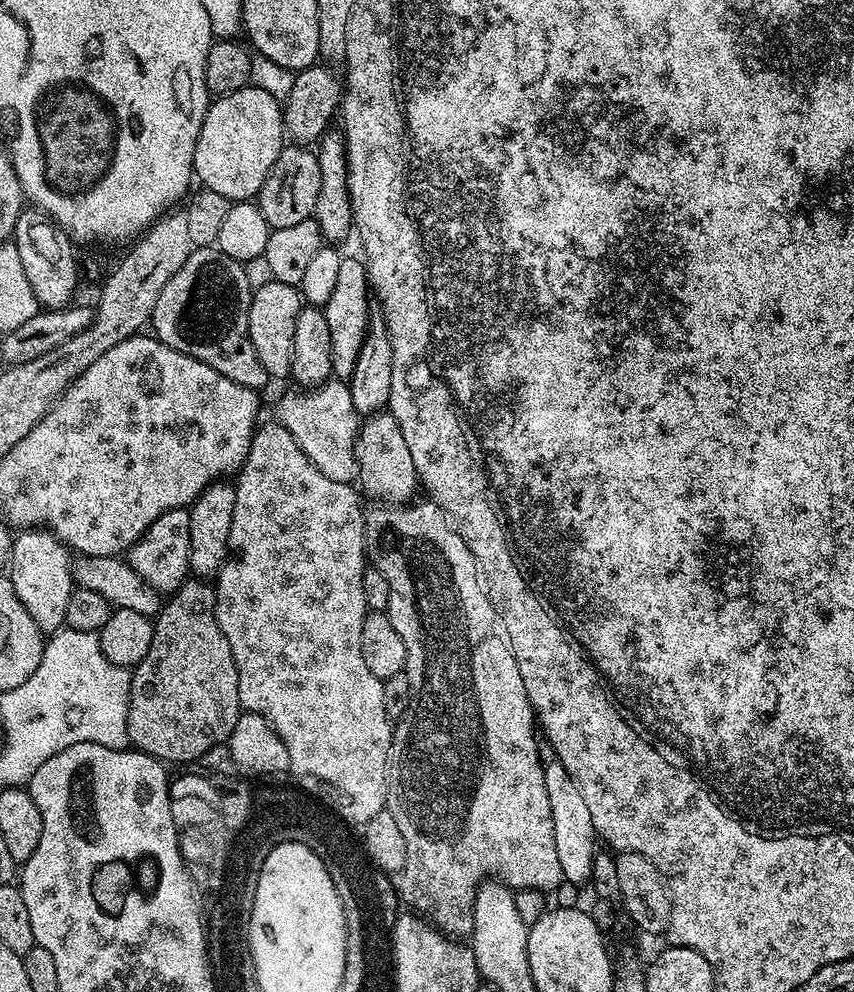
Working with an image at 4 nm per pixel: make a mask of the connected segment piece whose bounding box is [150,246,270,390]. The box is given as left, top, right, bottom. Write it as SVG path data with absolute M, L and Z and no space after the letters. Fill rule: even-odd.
M215 246L193 247L178 274L162 286L162 294L158 294L158 302L154 302L151 331L166 346L198 358L198 362L206 362L206 366L230 378L230 382L263 390L270 383L270 377L266 366L258 362L258 354L254 354L248 329L253 291L250 282L246 282L241 261L222 254Z

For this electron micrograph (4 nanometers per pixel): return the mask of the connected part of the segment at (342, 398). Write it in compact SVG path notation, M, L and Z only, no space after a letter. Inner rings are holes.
M329 378L323 384L288 392L276 404L278 421L294 436L314 466L334 482L352 484L360 475L356 461L356 439L362 418L354 410L347 383Z

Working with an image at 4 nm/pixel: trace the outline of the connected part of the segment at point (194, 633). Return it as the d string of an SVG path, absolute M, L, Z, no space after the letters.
M189 578L184 585L167 597L166 603L161 607L154 620L156 633L150 642L150 650L146 650L146 658L138 662L136 667L131 669L132 685L130 686L130 702L128 703L128 738L131 747L137 752L144 752L155 760L165 765L188 764L199 761L200 756L210 750L211 747L225 743L228 735L234 730L241 714L240 699L238 698L238 670L234 666L234 654L230 654L230 642L226 642L226 634L216 621L216 589L207 579Z

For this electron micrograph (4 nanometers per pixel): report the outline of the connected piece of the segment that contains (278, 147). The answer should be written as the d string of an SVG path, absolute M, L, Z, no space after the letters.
M255 86L217 96L204 114L202 130L194 146L192 170L203 187L222 194L231 202L248 202L259 197L270 166L286 146L284 113L281 101Z

